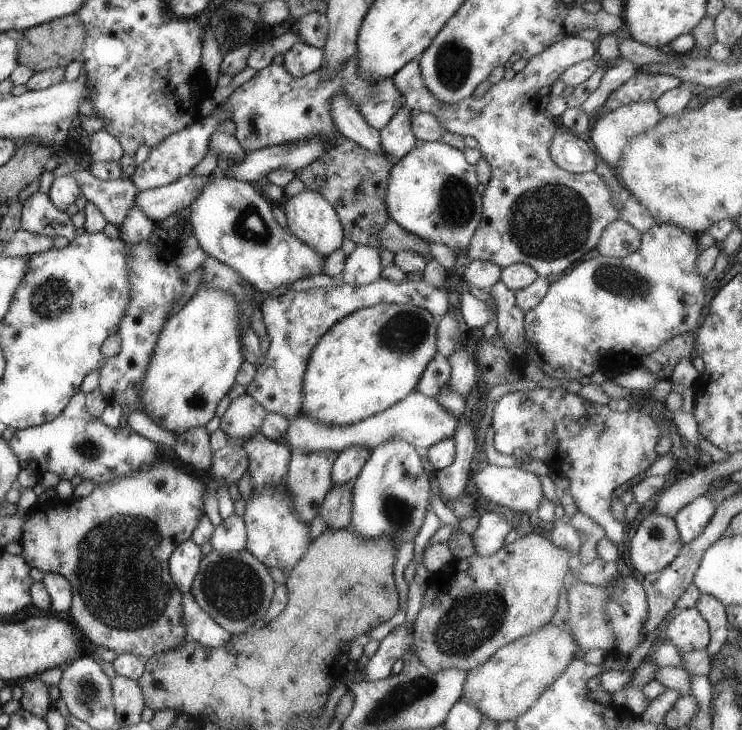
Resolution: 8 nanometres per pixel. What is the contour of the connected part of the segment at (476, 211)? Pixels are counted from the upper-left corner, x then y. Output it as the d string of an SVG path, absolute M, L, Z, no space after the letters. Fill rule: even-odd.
M442 140L412 148L394 164L385 196L389 219L410 234L465 253L482 222L483 193L475 166L467 162L462 150Z

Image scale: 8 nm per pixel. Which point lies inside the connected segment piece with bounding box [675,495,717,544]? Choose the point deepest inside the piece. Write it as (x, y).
(692, 520)

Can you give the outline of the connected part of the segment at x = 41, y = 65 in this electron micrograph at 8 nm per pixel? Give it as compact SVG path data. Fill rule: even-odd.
M76 15L61 16L50 22L23 30L20 48L18 48L18 65L28 66L34 72L50 70L50 68L66 68L74 60L81 59L84 50L86 30Z

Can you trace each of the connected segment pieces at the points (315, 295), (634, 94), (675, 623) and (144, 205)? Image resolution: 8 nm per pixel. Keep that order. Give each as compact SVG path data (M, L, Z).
M380 277L376 282L366 286L340 286L312 287L307 290L296 291L287 289L286 293L276 297L266 297L261 302L262 319L266 326L267 335L270 337L270 346L266 358L254 376L254 380L246 386L246 394L252 396L267 412L273 412L294 418L302 410L304 402L304 372L306 364L318 340L326 334L335 322L341 320L350 312L360 308L380 304L394 303L404 306L414 306L428 310L434 316L444 316L448 312L449 277L446 278L447 286L432 286L426 280L410 280L404 282L390 282Z
M637 68L635 76L626 80L622 86L612 90L603 103L604 108L610 112L619 106L636 101L655 101L666 94L668 90L680 86L682 81L675 76L664 74L646 74Z
M687 608L674 617L668 624L664 638L668 639L683 654L705 649L709 645L710 626L698 609Z
M188 173L172 184L139 191L133 205L140 208L152 222L158 223L198 198L199 181L197 176Z

